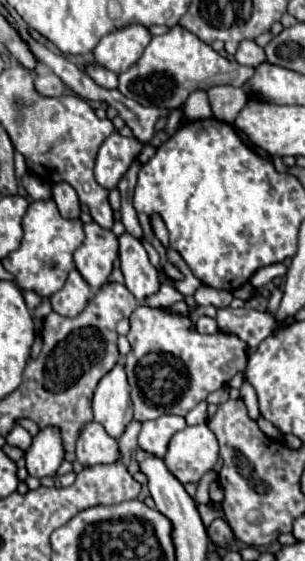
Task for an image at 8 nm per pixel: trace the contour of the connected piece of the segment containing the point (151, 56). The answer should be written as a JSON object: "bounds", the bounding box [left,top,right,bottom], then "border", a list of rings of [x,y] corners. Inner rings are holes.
{"bounds":[118,25,256,107],"border":[[[174,25],[166,35],[152,37],[144,55],[124,73],[118,75],[118,91],[132,101],[146,107],[180,107],[196,89],[210,89],[212,85],[242,87],[256,67],[246,67],[218,55],[210,45],[202,43],[194,33]],[[232,73],[232,77],[230,77]]]}

